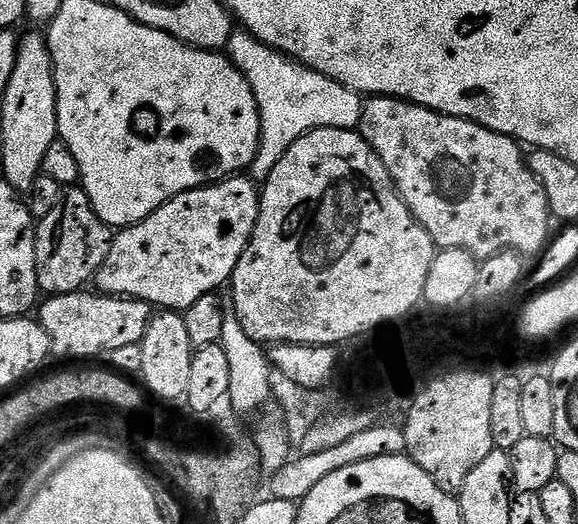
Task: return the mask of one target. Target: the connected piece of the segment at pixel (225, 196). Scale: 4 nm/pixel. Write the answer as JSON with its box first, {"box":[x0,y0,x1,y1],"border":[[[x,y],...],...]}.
{"box":[96,174,260,313],"border":[[[244,174],[183,193],[155,209],[143,222],[114,234],[107,261],[97,270],[96,290],[183,313],[199,297],[214,294],[221,289],[217,287],[232,280],[235,265],[251,241],[260,208],[258,184]]]}

